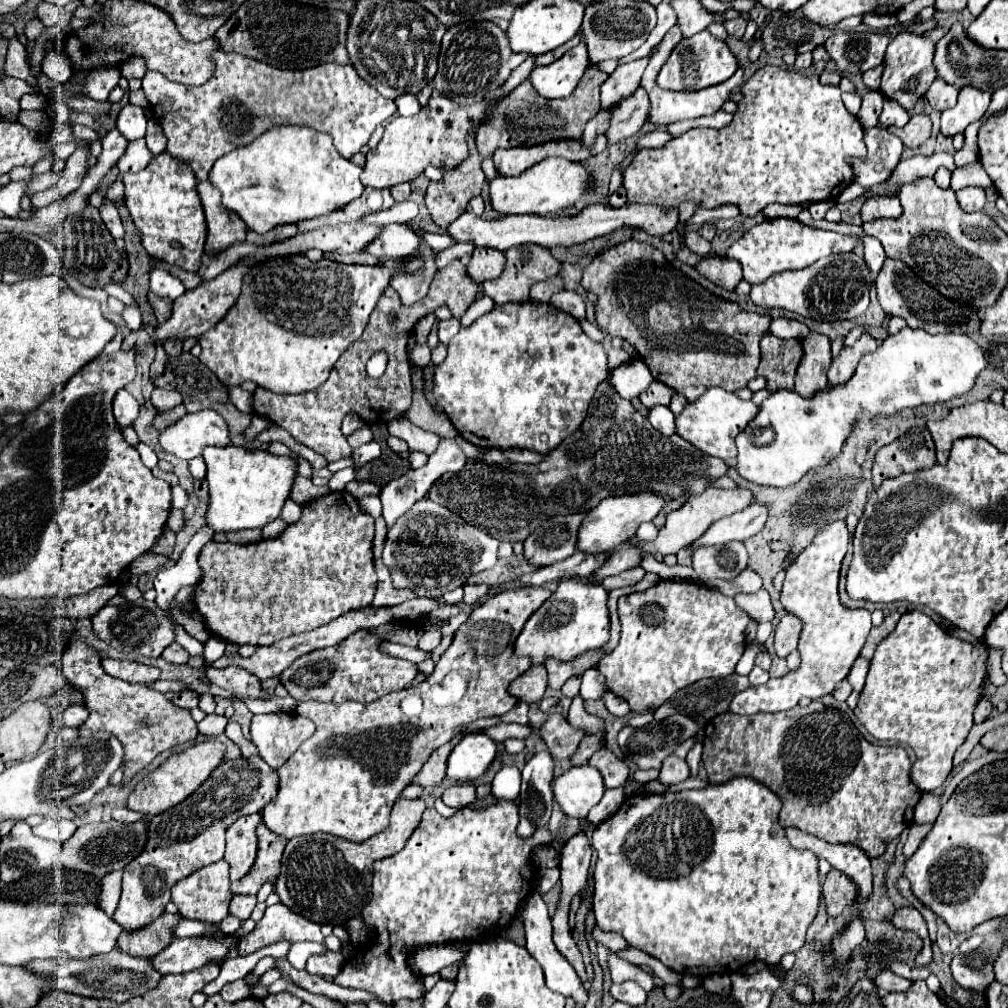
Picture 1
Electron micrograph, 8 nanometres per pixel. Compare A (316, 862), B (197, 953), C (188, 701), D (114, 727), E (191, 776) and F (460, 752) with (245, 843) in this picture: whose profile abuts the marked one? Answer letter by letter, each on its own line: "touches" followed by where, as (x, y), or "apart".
A: apart
B: apart
C: apart
D: apart
E: apart
F: apart

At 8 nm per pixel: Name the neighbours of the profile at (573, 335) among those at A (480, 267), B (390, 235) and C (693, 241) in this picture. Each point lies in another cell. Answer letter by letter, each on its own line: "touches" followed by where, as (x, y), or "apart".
A: apart
B: apart
C: apart

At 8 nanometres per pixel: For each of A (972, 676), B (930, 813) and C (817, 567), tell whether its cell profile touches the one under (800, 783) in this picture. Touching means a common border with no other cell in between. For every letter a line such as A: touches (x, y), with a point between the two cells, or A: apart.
A: touches (910, 777)
B: touches (915, 805)
C: touches (761, 712)

